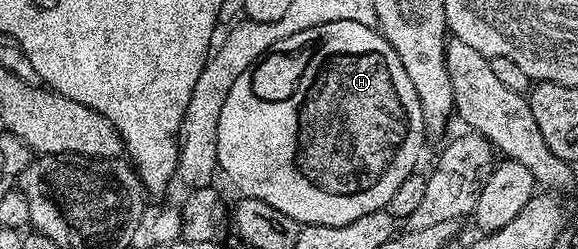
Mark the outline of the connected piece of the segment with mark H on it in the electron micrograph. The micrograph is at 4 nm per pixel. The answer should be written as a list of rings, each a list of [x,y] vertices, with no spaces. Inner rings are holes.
[[[333,20],[329,24],[285,36],[285,40],[277,40],[277,44],[266,50],[258,62],[237,76],[233,88],[229,88],[229,96],[225,96],[225,104],[221,104],[221,120],[217,120],[217,160],[219,170],[227,173],[228,180],[240,190],[238,193],[242,197],[265,200],[265,204],[273,204],[273,208],[285,212],[285,216],[293,216],[293,220],[304,226],[340,226],[353,224],[353,220],[369,216],[369,212],[388,209],[393,192],[401,188],[401,183],[410,174],[416,173],[418,166],[415,165],[423,154],[423,141],[428,141],[428,138],[417,88],[413,88],[413,80],[409,80],[405,64],[401,64],[397,52],[393,52],[382,33],[375,26],[357,24],[353,20]]]

